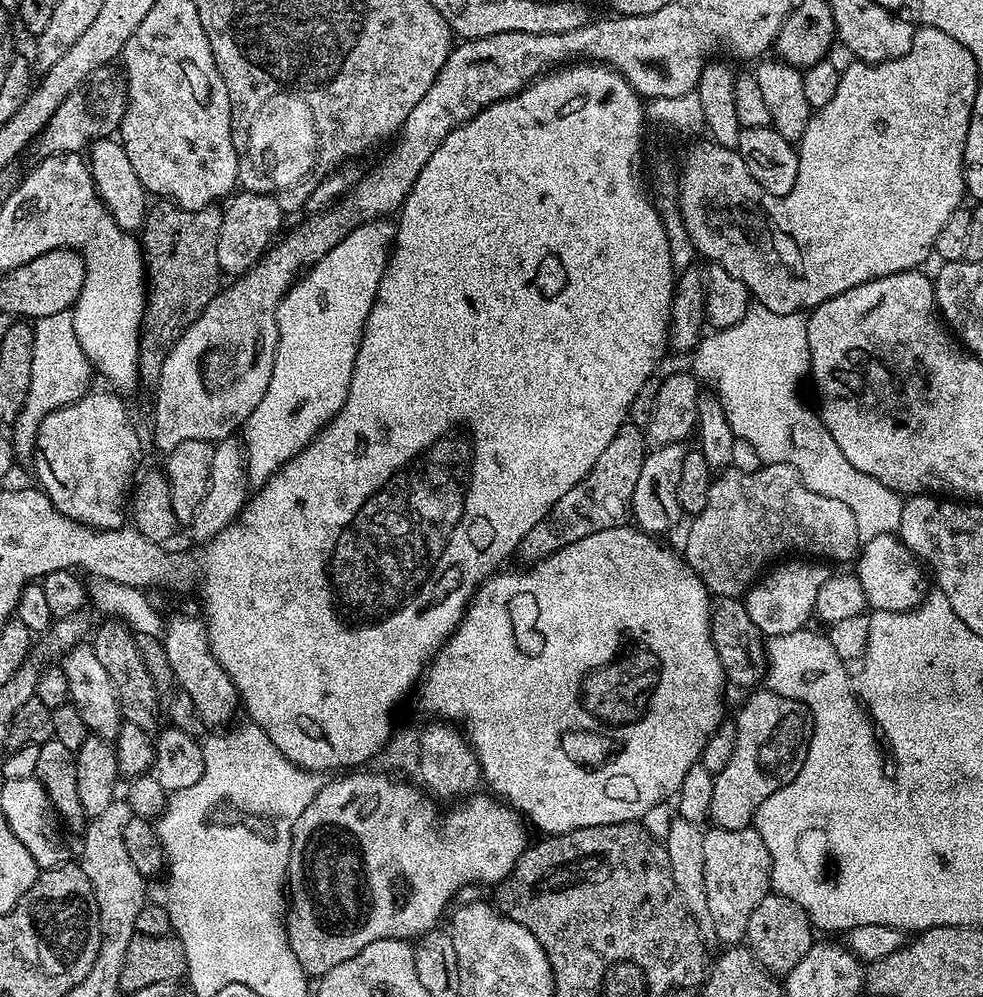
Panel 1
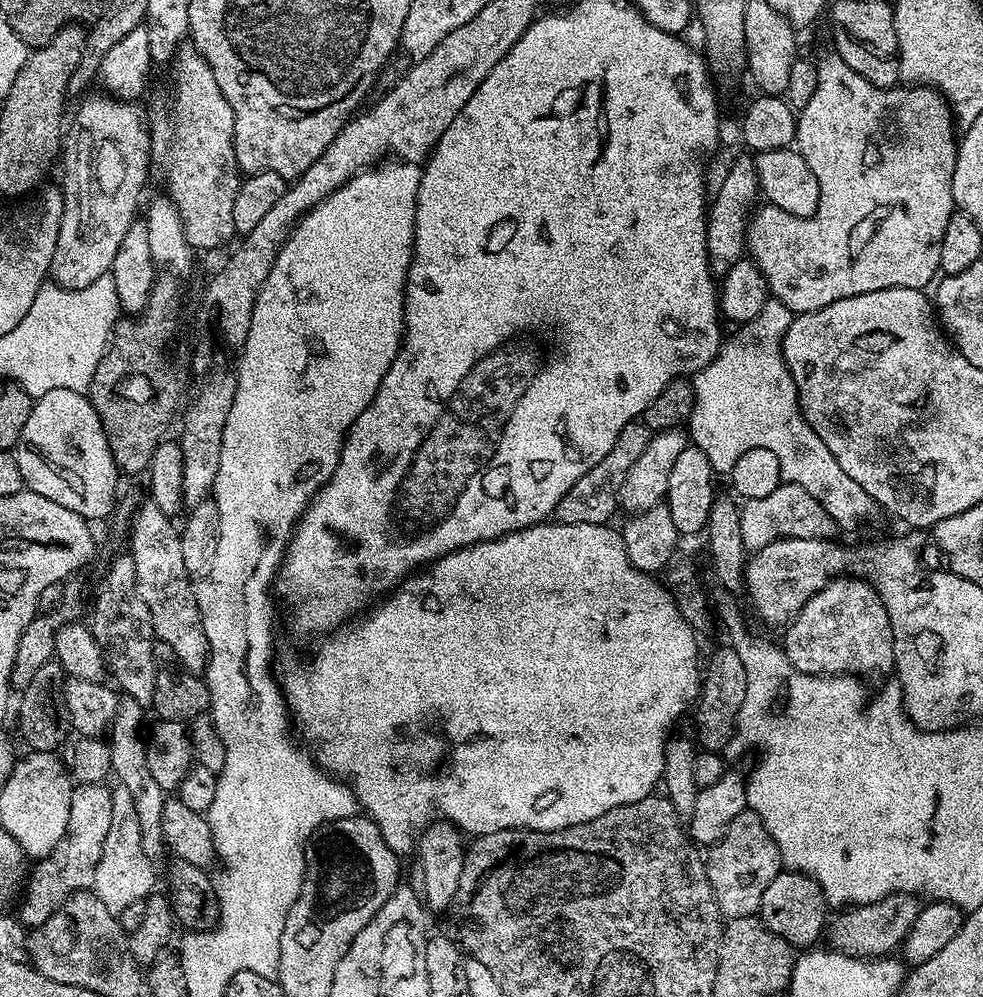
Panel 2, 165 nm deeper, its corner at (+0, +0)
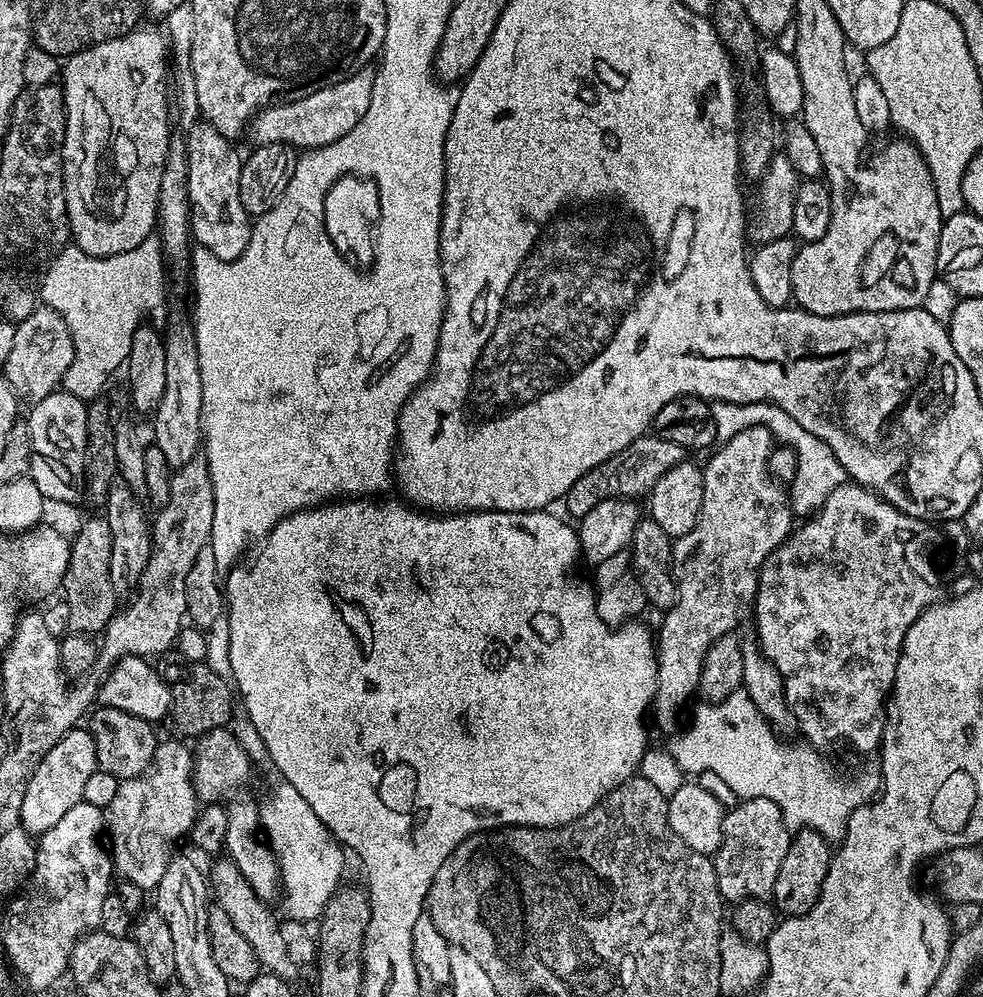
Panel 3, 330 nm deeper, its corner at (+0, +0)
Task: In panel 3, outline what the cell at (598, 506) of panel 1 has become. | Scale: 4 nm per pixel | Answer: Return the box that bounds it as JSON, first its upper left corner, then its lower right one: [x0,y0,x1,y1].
[563,434,686,518]

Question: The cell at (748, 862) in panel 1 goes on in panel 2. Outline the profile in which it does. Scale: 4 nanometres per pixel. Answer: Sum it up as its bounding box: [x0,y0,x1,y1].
[706,810,782,921]

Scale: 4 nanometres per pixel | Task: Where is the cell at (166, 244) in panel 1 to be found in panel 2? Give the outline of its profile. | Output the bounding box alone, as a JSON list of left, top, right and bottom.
[86,278,180,473]

